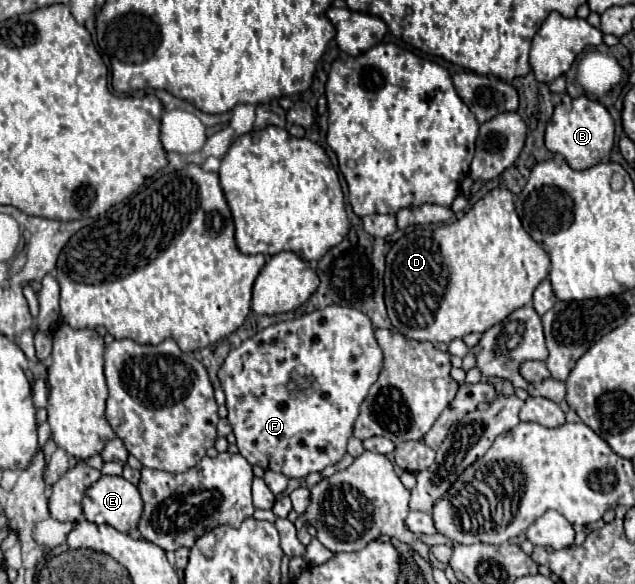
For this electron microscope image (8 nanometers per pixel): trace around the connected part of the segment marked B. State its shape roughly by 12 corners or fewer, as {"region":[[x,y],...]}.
{"region":[[587,96],[559,104],[545,146],[573,170],[607,160],[611,114]]}

